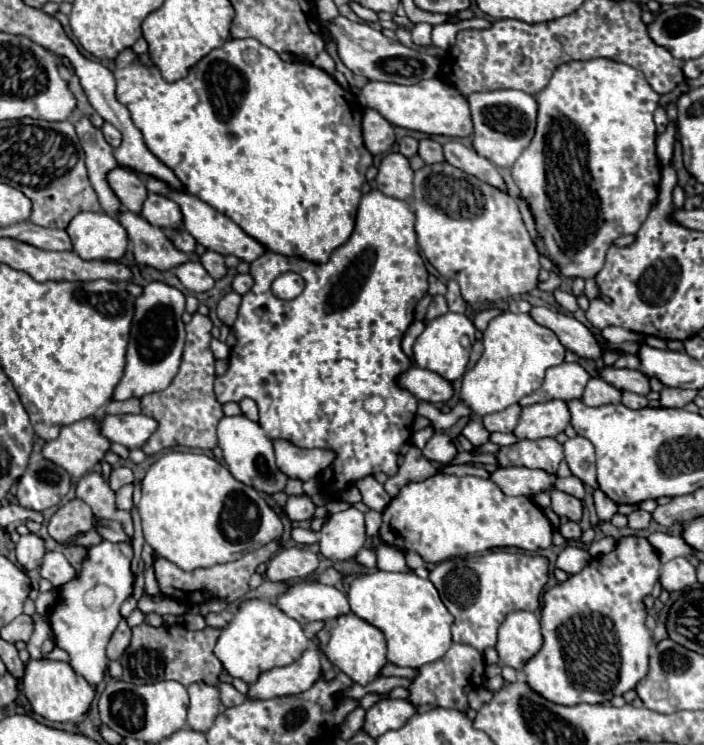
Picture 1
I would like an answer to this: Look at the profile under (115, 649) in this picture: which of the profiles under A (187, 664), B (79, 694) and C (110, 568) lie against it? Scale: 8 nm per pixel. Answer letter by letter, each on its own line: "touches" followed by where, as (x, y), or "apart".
A: touches (128, 644)
B: apart
C: touches (109, 640)

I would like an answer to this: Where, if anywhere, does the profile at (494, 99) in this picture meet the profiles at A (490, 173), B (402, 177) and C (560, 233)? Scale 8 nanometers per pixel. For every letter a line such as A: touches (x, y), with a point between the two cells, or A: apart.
A: touches (484, 157)
B: apart
C: touches (534, 132)

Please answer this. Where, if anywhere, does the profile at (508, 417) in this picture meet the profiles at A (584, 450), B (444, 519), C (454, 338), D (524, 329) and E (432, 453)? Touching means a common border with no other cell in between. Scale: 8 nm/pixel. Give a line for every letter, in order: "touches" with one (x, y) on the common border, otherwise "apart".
A: apart
B: apart
C: apart
D: touches (499, 411)
E: apart

